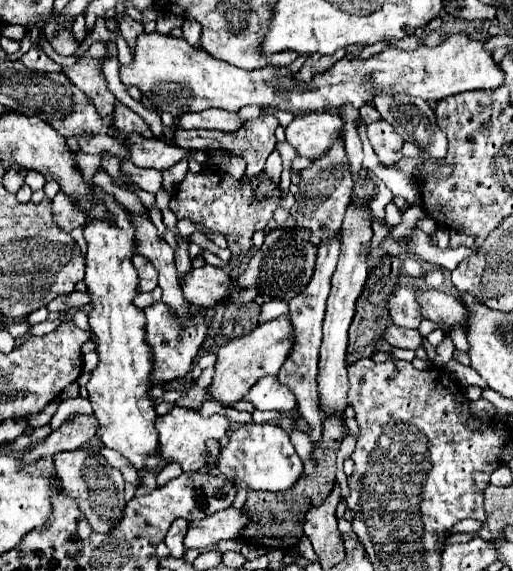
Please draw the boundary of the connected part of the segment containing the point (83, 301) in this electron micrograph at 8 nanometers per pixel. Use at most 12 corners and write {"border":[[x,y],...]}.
{"border":[[89,291],[67,295],[67,309],[79,309],[91,301]]}

